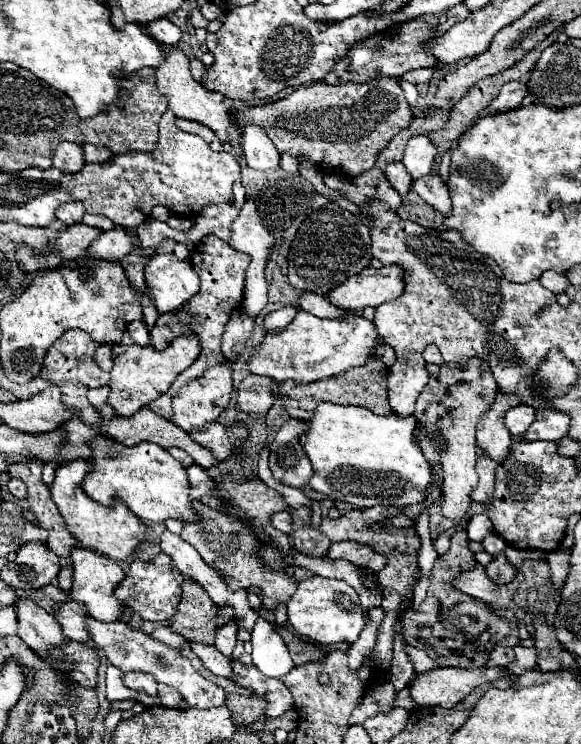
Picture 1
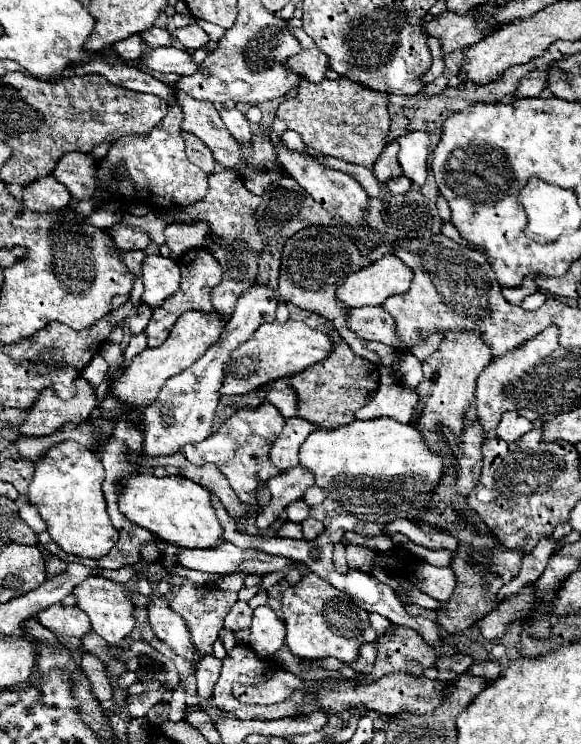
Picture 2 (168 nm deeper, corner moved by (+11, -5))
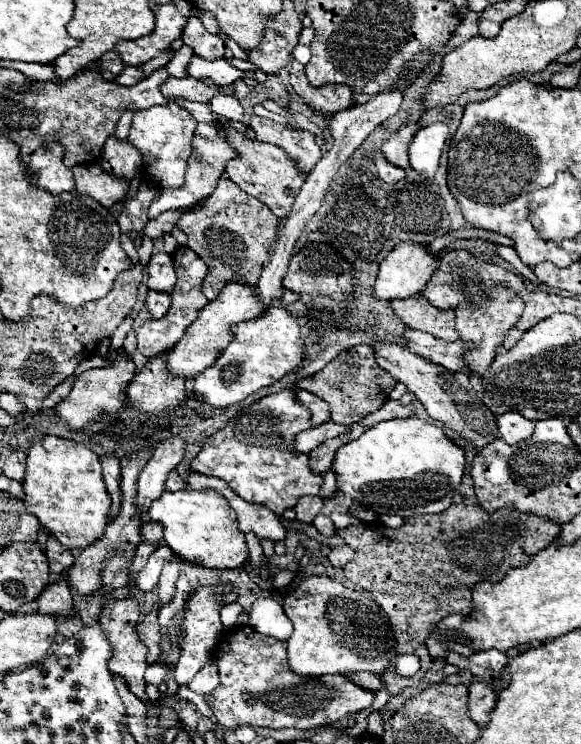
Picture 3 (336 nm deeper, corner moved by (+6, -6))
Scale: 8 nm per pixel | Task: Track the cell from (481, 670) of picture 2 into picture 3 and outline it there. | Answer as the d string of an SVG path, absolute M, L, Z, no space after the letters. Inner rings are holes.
M474 680L468 690L470 690L470 696L468 696L470 718L482 728L482 724L486 724L486 716L488 716L490 708L494 708L496 694L488 684L478 682L478 680Z

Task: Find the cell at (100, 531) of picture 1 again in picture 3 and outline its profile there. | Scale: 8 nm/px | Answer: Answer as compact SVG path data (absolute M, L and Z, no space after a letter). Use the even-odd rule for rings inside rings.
M44 436L34 440L26 456L24 506L30 514L36 514L40 524L66 548L84 550L98 540L108 524L110 496L102 480L100 458L74 440Z

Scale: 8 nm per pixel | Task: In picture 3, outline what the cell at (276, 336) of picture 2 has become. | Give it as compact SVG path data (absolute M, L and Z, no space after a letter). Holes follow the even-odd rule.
M270 308L264 316L232 328L232 342L218 354L216 362L194 376L194 396L214 408L242 402L246 396L274 384L302 362L302 334L296 320L284 308Z

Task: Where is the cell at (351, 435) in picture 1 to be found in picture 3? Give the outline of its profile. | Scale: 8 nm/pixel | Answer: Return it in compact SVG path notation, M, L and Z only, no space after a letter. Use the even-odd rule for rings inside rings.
M416 416L378 422L358 440L338 448L332 462L338 490L376 514L398 514L402 518L416 514L444 512L466 468L466 450L456 446L442 430Z

